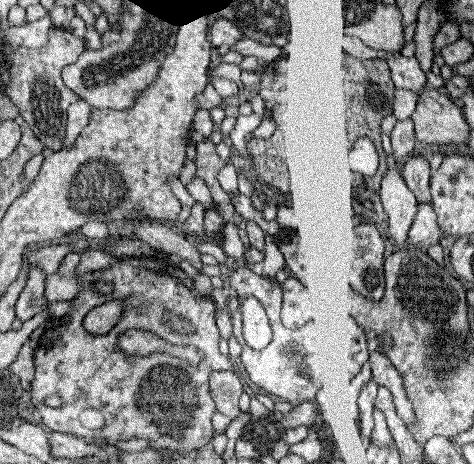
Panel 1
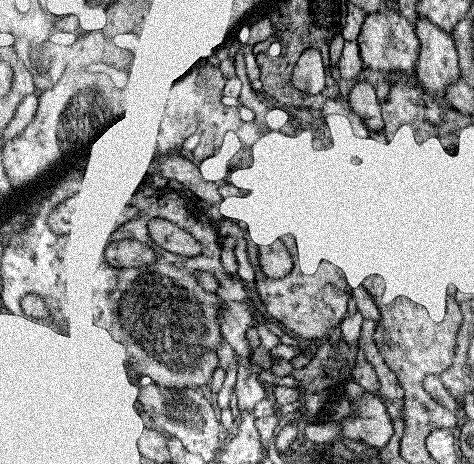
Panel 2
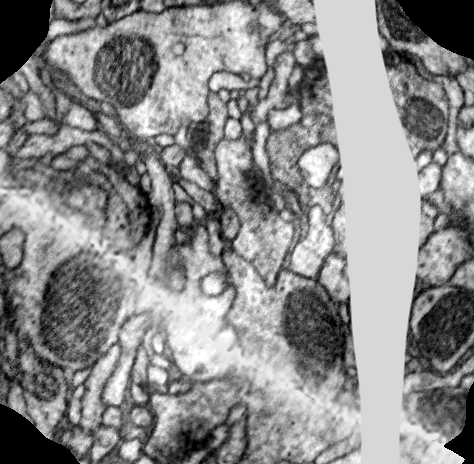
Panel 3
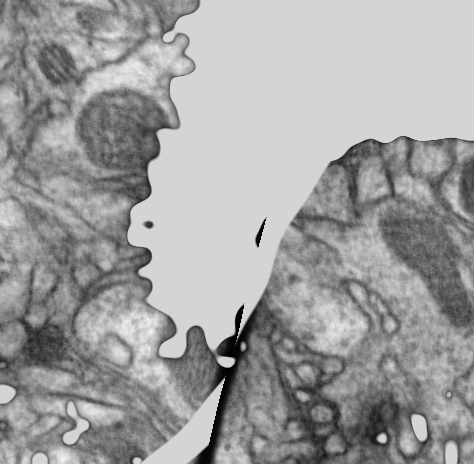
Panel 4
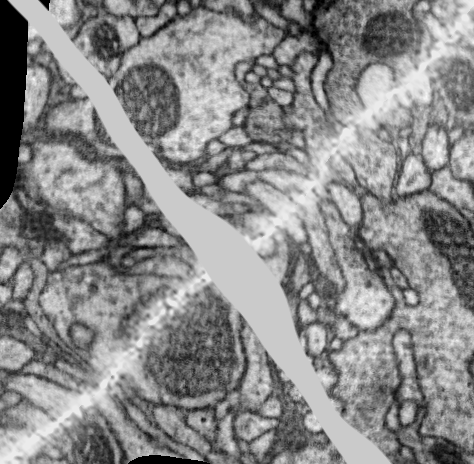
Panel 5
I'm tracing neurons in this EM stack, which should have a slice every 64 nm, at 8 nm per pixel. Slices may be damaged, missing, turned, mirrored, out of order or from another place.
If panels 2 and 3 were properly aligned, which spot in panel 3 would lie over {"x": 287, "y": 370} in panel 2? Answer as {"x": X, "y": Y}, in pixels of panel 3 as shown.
{"x": 153, "y": 393}

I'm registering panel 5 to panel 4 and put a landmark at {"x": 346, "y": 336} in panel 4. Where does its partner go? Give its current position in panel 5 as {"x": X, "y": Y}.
{"x": 367, "y": 302}

